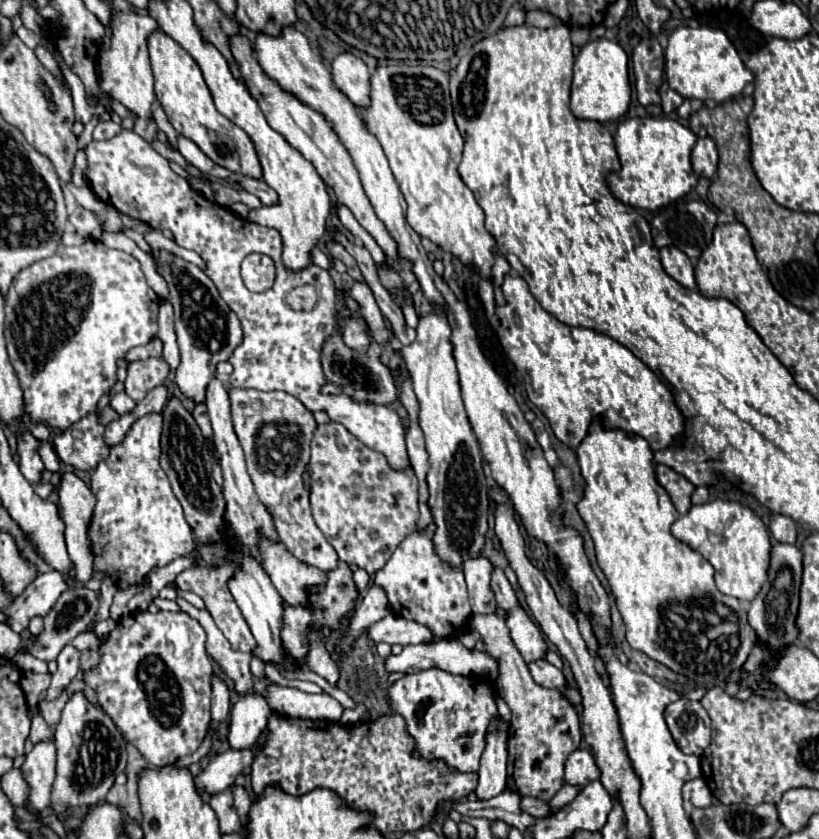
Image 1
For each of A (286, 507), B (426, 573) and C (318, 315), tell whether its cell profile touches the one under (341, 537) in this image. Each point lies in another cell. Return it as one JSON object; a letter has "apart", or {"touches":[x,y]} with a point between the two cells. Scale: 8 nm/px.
{"A":{"touches":[319,527]},"B":{"touches":[392,553]},"C":{"touches":[368,445]}}

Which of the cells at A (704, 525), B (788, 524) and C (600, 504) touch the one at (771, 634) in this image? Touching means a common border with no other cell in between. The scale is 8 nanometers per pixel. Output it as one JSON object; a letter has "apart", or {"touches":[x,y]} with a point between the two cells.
{"A":{"touches":[767,574]},"B":{"touches":[784,543]},"C":{"touches":[749,624]}}

